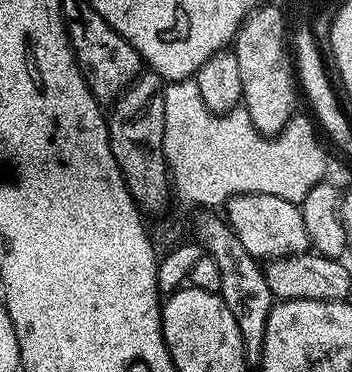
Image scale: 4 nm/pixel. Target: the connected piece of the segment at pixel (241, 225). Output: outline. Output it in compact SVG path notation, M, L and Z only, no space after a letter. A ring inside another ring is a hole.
M244 193L225 202L223 213L235 239L239 239L249 254L262 263L310 252L307 227L303 227L303 215L298 202L279 199L279 195Z

